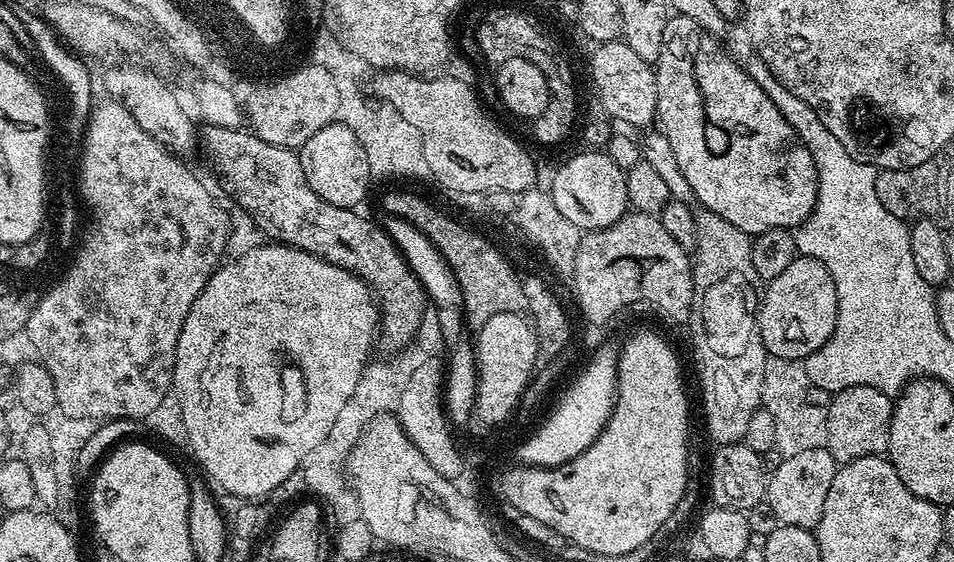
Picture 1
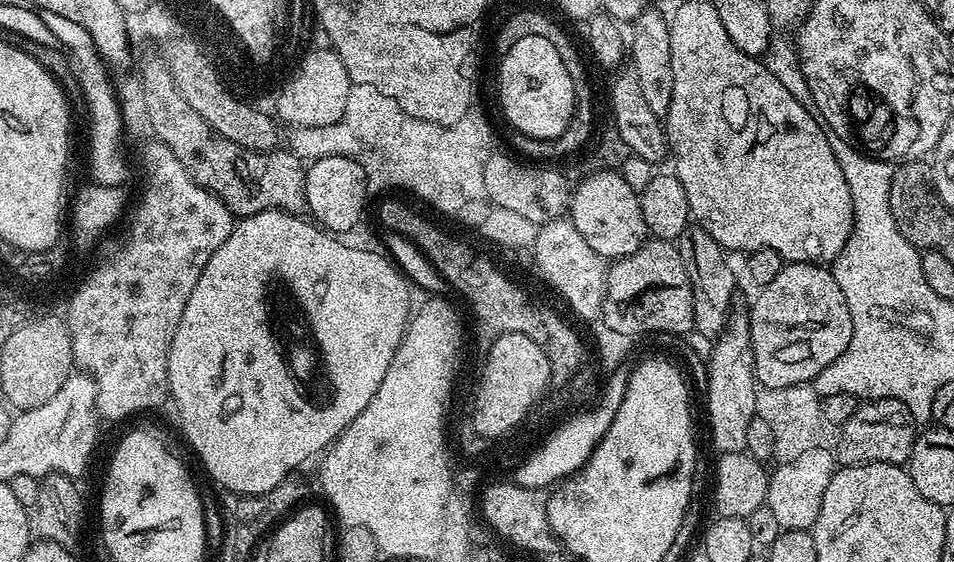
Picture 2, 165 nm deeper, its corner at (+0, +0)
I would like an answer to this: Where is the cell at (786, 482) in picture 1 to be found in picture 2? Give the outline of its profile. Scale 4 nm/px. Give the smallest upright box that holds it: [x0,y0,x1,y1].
[768,446,838,530]

